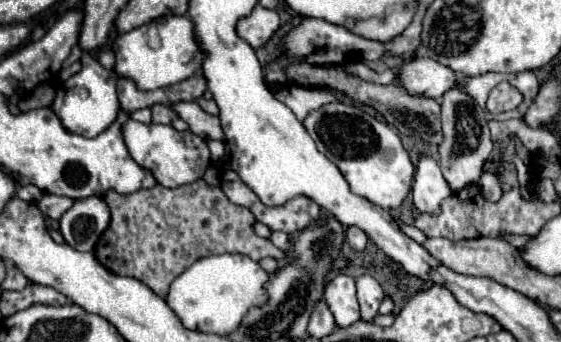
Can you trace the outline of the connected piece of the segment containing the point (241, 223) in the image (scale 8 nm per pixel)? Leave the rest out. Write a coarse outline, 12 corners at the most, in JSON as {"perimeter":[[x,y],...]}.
{"perimeter":[[204,178],[110,190],[94,248],[166,298],[202,256],[286,252]]}

